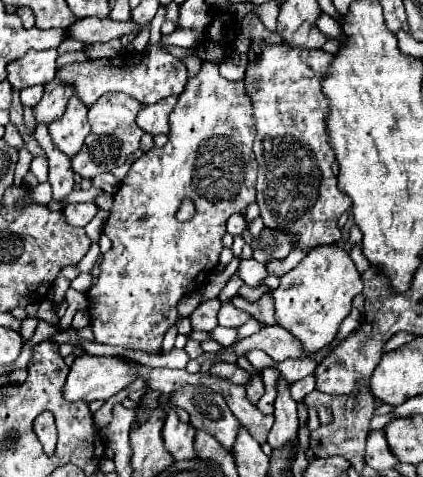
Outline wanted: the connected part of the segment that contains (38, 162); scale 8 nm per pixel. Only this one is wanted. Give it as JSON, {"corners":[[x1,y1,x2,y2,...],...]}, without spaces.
{"corners":[[35,157,31,161,31,171,39,183,47,183,47,159,45,157]]}

